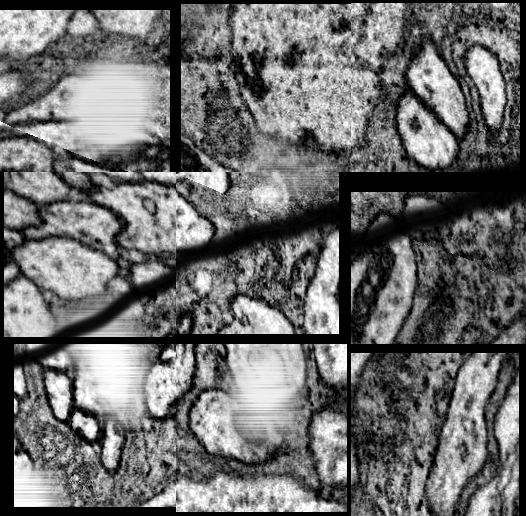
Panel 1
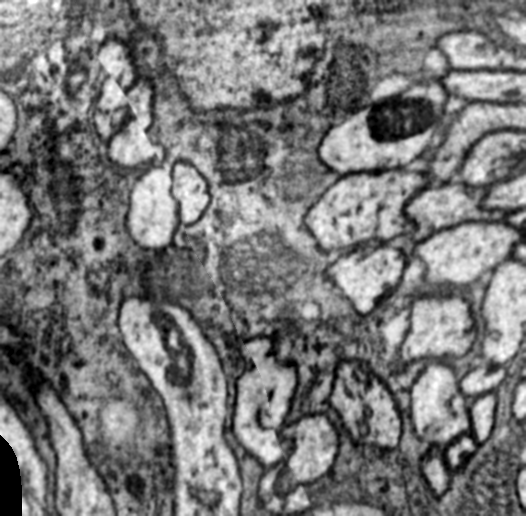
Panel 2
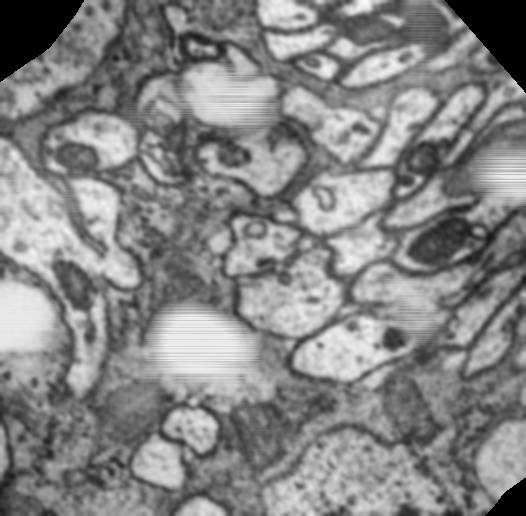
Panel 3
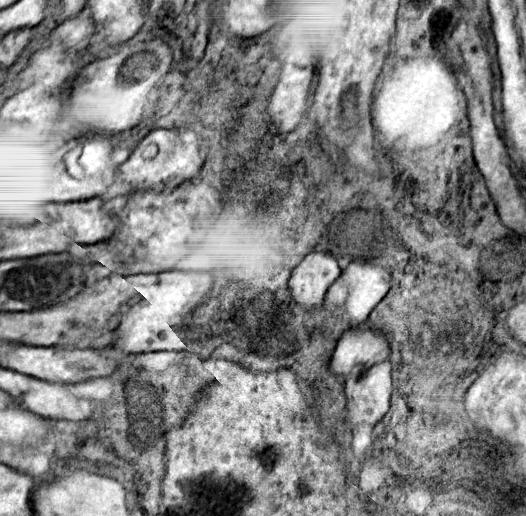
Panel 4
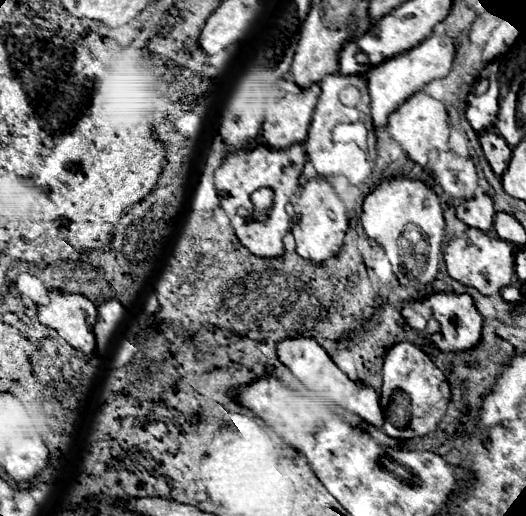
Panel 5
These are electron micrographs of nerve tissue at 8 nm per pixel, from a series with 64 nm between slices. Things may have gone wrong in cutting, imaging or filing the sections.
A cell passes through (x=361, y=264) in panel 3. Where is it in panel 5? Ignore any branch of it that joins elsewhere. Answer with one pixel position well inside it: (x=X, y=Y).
(x=288, y=109)

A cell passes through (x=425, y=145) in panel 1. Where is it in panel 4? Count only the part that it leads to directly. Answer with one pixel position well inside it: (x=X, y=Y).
(x=358, y=349)

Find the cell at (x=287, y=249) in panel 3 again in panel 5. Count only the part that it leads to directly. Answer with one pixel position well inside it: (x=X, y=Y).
(x=319, y=237)

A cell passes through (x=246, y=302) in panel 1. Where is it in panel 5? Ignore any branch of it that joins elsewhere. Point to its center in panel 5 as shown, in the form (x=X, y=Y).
(x=311, y=363)

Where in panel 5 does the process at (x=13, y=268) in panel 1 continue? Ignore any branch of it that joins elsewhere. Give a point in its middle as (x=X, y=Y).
(x=402, y=77)

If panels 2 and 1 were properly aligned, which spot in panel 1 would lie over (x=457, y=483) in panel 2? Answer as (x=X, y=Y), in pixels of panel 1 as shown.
(x=93, y=465)

